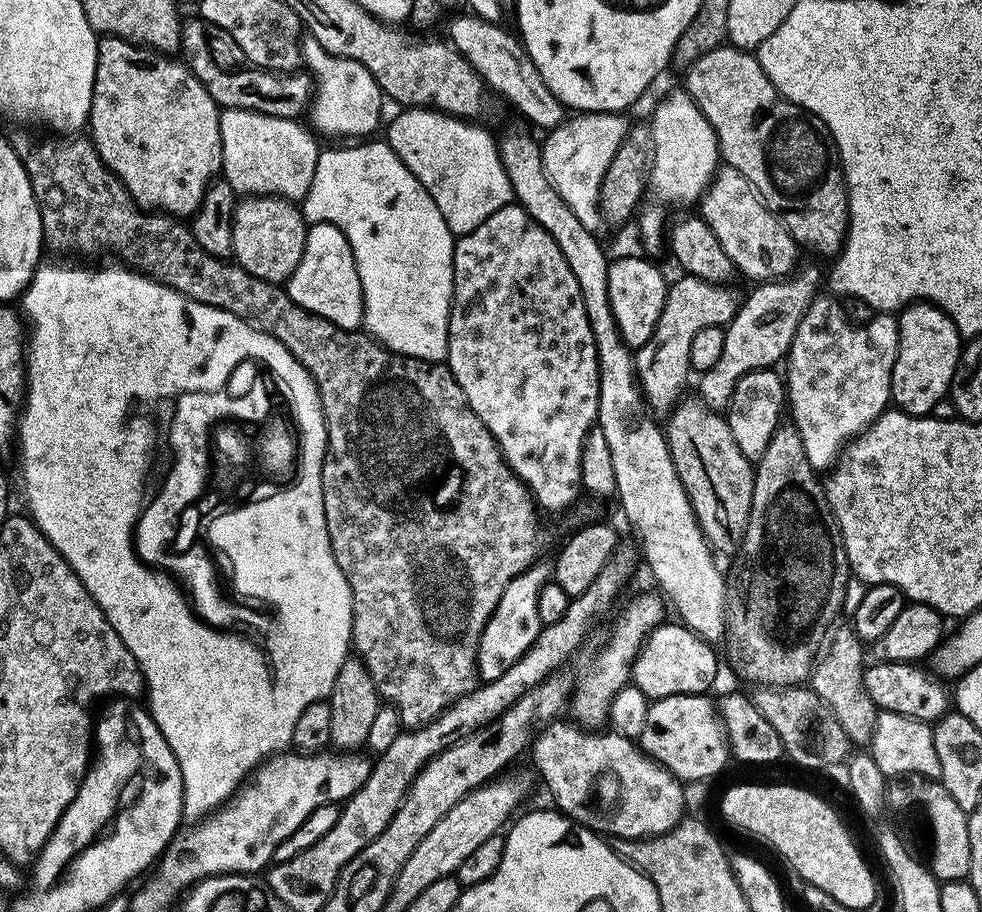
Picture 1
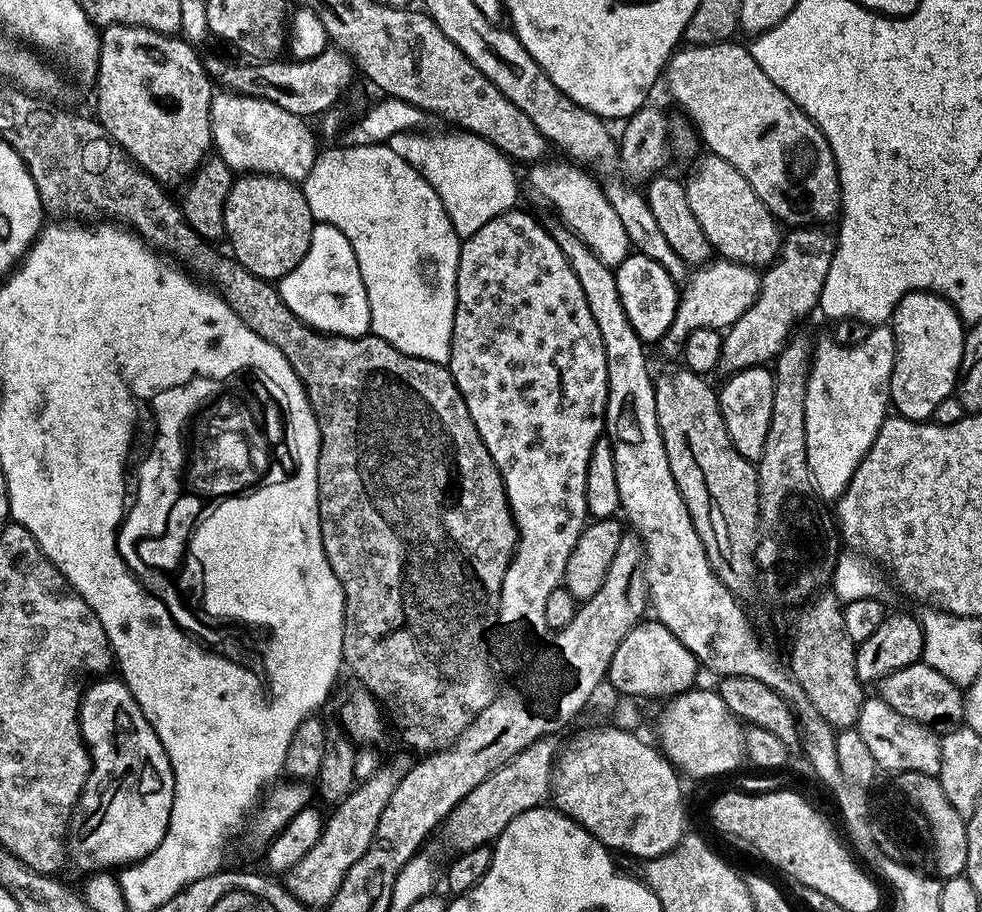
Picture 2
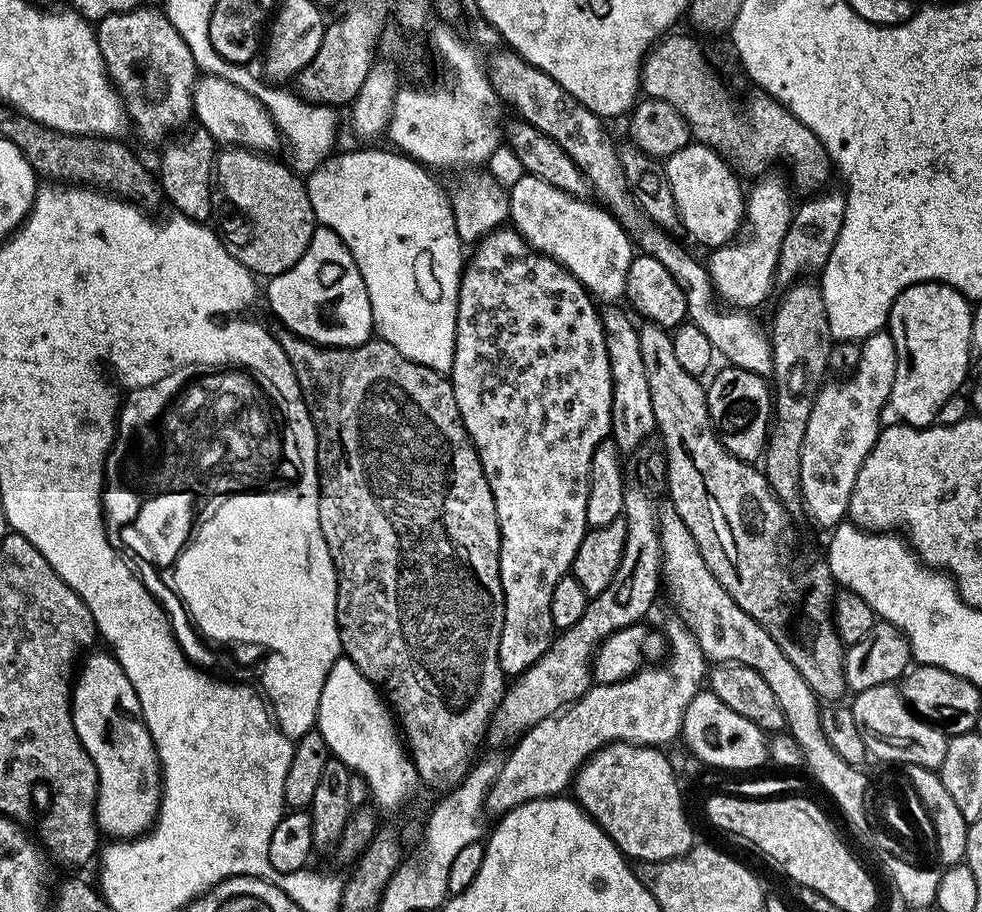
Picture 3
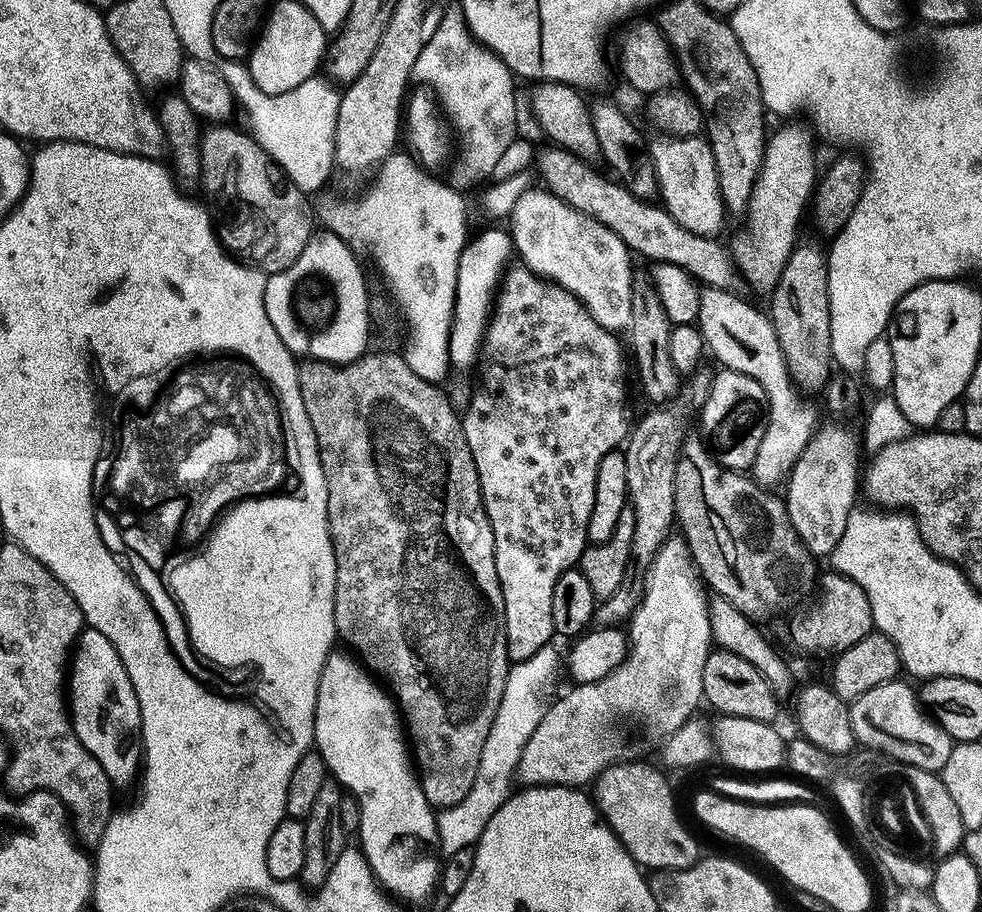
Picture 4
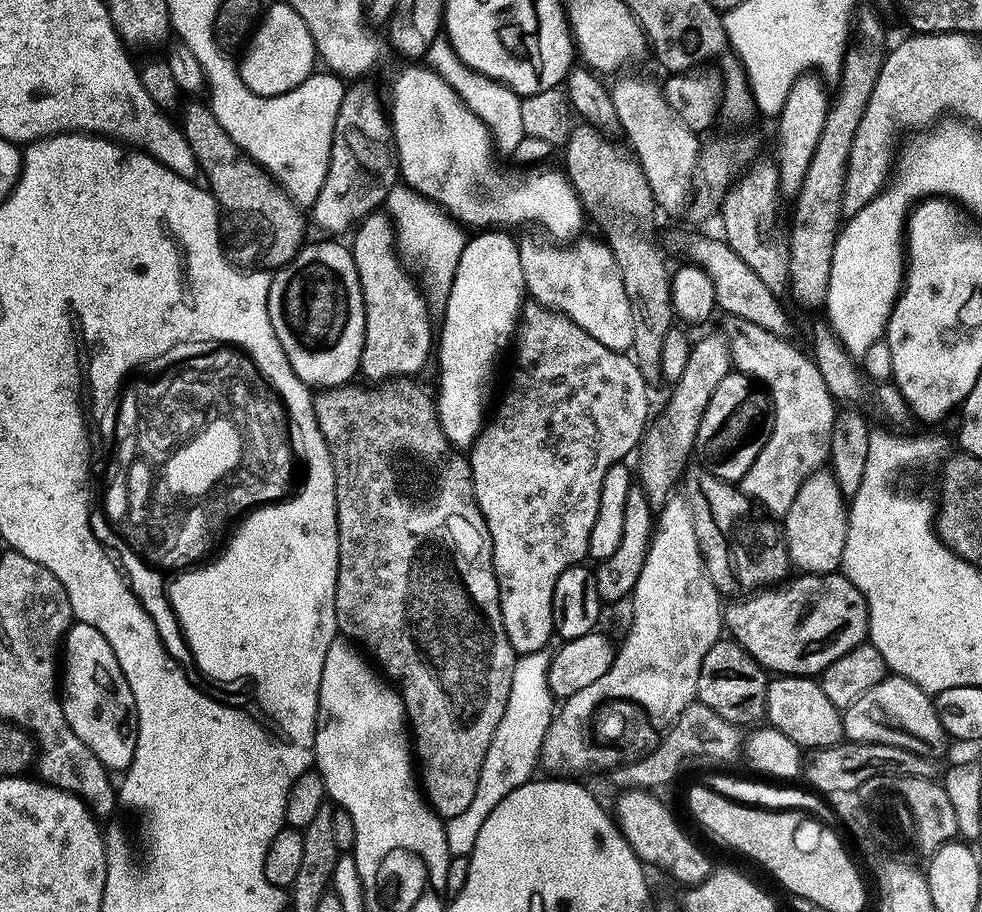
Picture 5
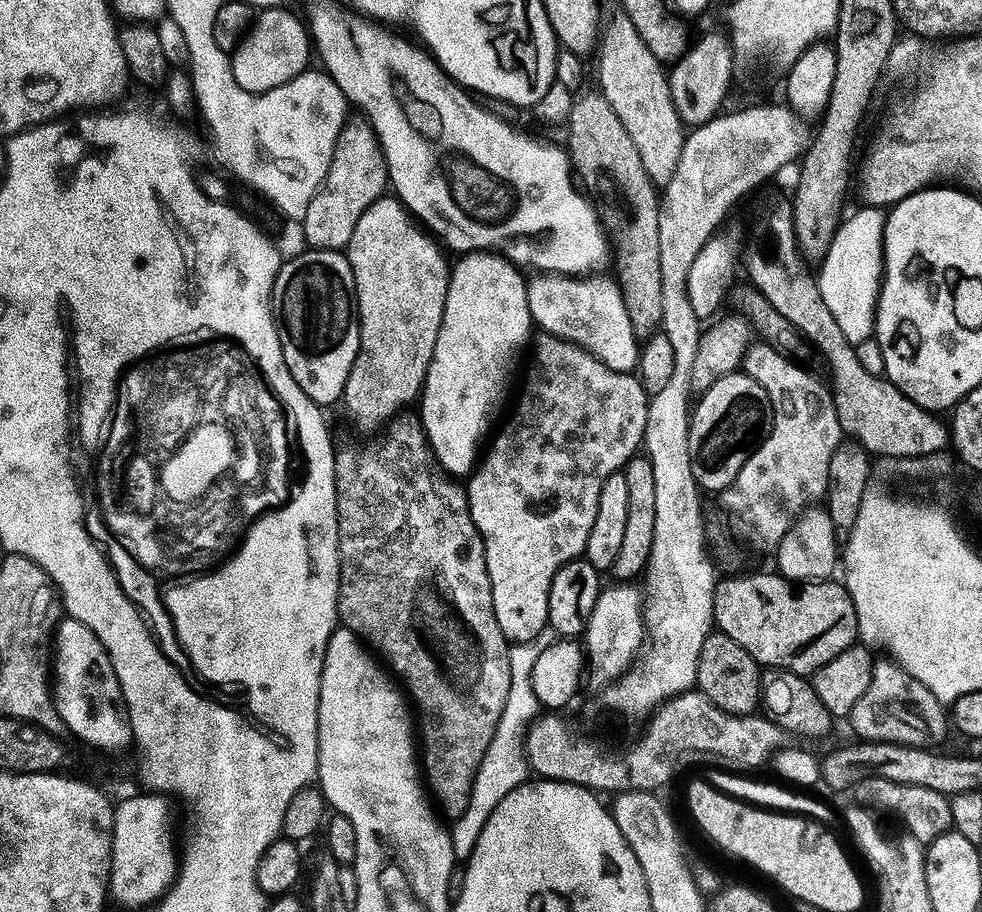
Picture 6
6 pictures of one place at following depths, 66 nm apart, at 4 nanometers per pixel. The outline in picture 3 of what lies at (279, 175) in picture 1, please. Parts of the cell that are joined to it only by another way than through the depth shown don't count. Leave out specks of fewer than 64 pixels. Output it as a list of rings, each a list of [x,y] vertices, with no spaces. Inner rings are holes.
[[[218,74],[201,75],[196,81],[196,91],[192,94],[192,102],[194,116],[199,127],[203,128],[213,141],[220,143],[221,140],[221,145],[247,148],[248,151],[257,154],[268,154],[271,153],[271,148],[276,148],[279,144],[282,144],[281,133],[267,108],[264,107],[264,103],[258,98],[254,98],[246,90],[242,90],[242,86],[238,86],[235,80],[227,80]]]

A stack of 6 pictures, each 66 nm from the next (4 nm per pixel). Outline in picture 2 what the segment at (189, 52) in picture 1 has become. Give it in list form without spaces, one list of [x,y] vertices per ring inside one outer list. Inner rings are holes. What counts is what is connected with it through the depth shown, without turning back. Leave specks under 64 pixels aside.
[[[335,46],[325,48],[322,54],[309,60],[292,60],[287,62],[288,64],[280,63],[252,62],[249,63],[249,68],[243,68],[240,64],[227,64],[226,61],[212,56],[207,57],[206,67],[208,78],[213,85],[236,92],[239,96],[253,96],[262,98],[266,102],[274,102],[282,106],[282,110],[301,118],[316,116],[319,112],[334,107],[340,92],[347,90],[348,83],[352,80],[352,70],[354,71],[353,61],[347,53],[340,51]]]

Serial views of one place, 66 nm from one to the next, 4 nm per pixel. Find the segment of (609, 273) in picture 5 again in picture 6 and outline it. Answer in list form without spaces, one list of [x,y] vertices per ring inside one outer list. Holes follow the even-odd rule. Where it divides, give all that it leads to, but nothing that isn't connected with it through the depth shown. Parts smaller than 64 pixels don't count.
[[[588,274],[583,278],[556,278],[553,284],[543,284],[540,280],[529,279],[528,305],[532,315],[532,323],[537,329],[548,332],[552,336],[561,336],[564,340],[582,346],[590,354],[594,354],[606,366],[619,372],[632,372],[640,358],[641,345],[634,334],[630,314],[626,310],[624,294],[615,279],[607,280],[604,274]]]

